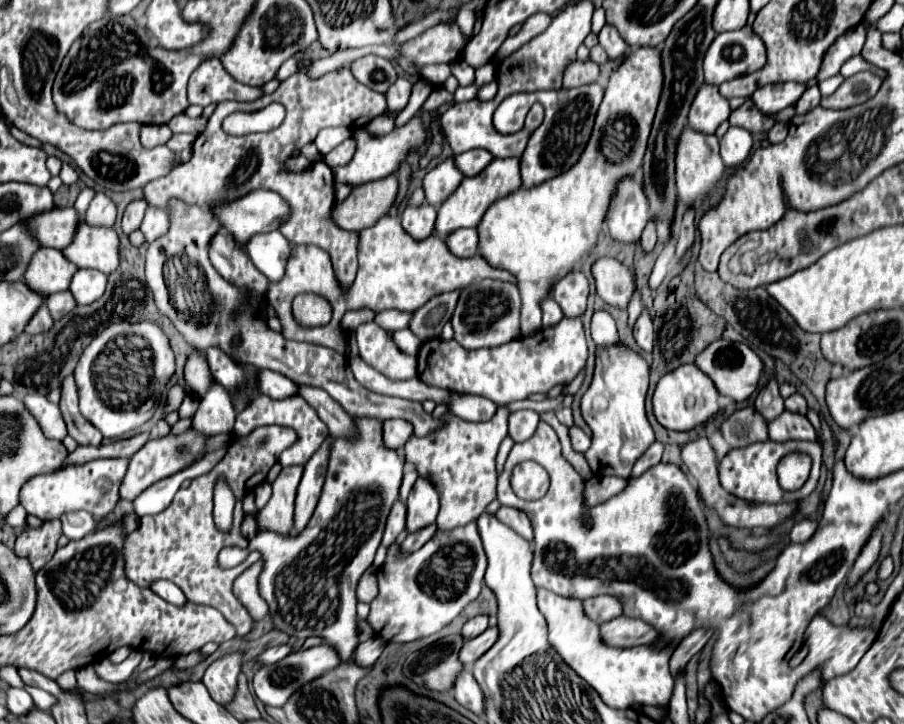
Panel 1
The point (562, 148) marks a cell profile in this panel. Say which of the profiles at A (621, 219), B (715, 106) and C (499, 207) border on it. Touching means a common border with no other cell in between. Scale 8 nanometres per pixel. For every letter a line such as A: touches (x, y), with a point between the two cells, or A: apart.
A: apart
B: apart
C: touches (582, 149)

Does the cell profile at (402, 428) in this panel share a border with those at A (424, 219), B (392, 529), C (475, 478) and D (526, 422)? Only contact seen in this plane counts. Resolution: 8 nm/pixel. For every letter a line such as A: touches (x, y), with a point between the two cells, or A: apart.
A: apart
B: apart
C: touches (406, 441)
D: apart

